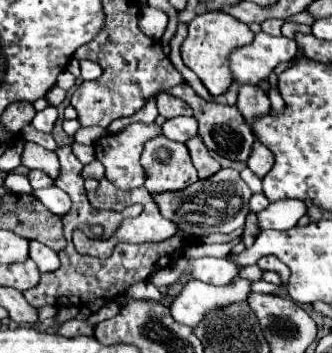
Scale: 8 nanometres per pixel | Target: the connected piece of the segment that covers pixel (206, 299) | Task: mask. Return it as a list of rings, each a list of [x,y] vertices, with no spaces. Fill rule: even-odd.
[[[241,278],[235,282],[235,286],[209,286],[199,280],[189,280],[183,292],[171,302],[171,316],[181,324],[197,328],[209,312],[241,302],[249,292],[249,282]]]

